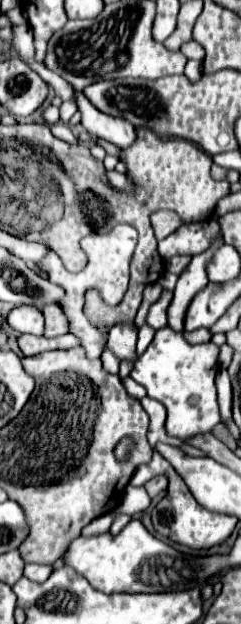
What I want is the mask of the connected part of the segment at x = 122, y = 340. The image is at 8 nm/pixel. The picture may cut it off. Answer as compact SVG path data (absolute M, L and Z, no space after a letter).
M129 325L129 327L113 327L113 331L109 333L107 349L119 361L135 361L137 359L135 343L137 343L137 327L135 325Z

